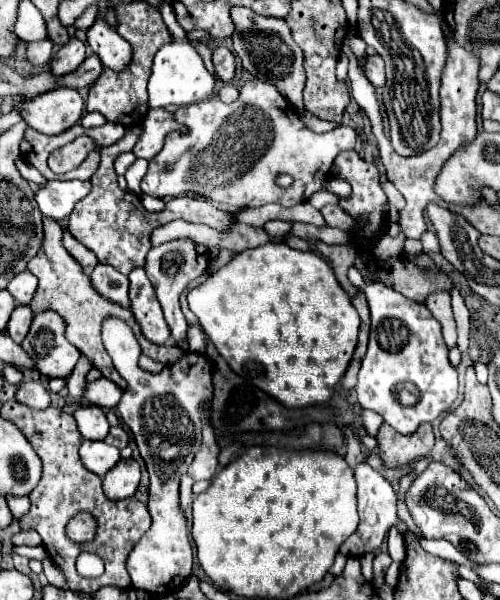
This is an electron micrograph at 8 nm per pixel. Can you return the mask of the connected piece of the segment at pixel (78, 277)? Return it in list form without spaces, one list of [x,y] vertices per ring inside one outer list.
[[[43,218],[43,224],[45,224],[45,240],[43,240],[43,246],[39,250],[39,254],[29,262],[29,272],[33,272],[37,278],[39,278],[39,288],[35,292],[35,298],[31,302],[31,310],[37,314],[37,312],[43,312],[43,310],[53,310],[57,312],[63,320],[65,320],[65,336],[67,340],[83,354],[91,360],[91,364],[105,376],[109,378],[111,382],[115,382],[119,388],[127,388],[127,382],[123,382],[123,378],[119,376],[117,370],[113,370],[113,362],[107,354],[107,350],[103,348],[103,342],[101,342],[101,322],[103,318],[107,316],[117,316],[121,320],[125,320],[135,332],[137,332],[137,340],[143,348],[143,354],[163,362],[163,364],[171,364],[175,362],[175,358],[181,358],[183,356],[183,350],[179,350],[177,346],[173,344],[153,344],[149,342],[141,330],[139,330],[139,324],[135,322],[133,318],[133,312],[129,308],[123,308],[123,306],[115,306],[115,302],[107,302],[107,298],[103,298],[101,294],[97,294],[97,290],[91,286],[91,278],[83,272],[81,264],[65,250],[63,246],[63,228],[51,220],[51,218]]]

